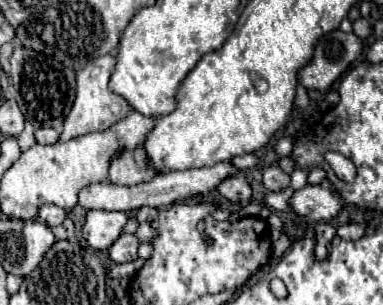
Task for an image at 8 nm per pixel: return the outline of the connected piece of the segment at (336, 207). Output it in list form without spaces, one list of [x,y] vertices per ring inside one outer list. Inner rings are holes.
[[[307,184],[305,188],[295,190],[289,204],[299,216],[311,222],[329,222],[337,218],[343,210],[341,198],[337,196],[337,192],[321,184],[317,186]]]

